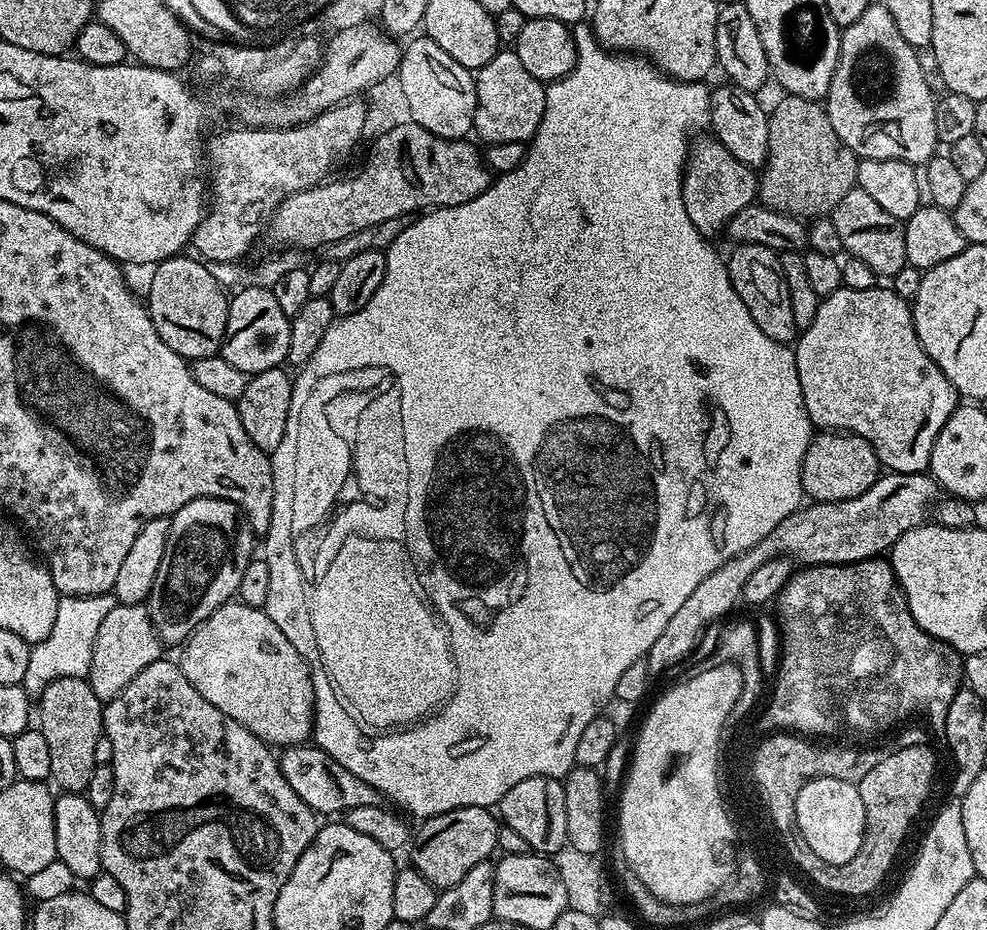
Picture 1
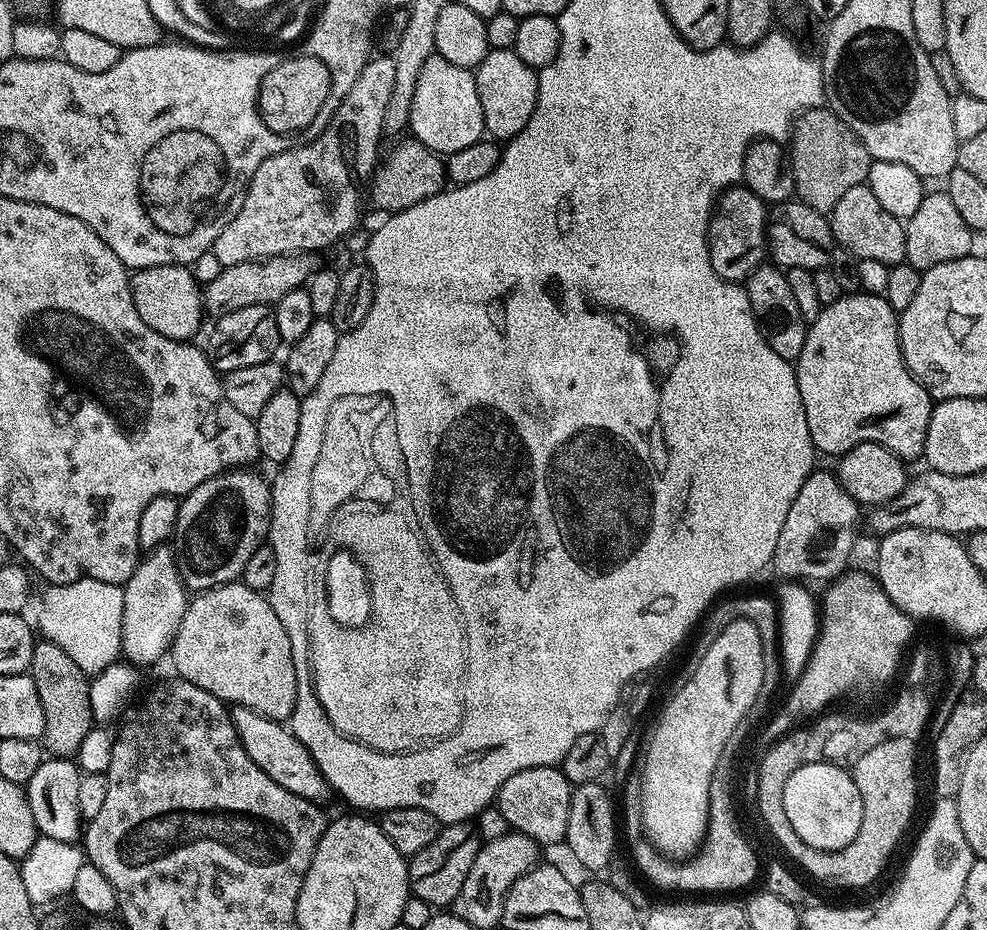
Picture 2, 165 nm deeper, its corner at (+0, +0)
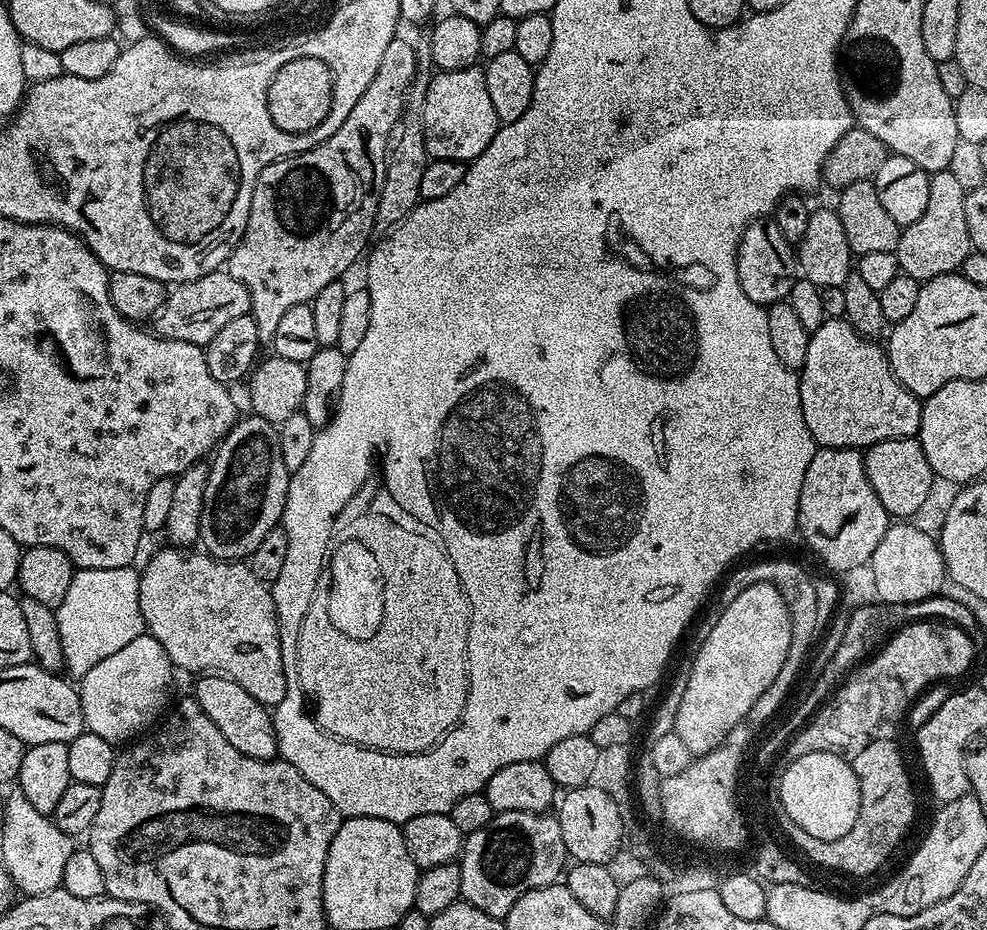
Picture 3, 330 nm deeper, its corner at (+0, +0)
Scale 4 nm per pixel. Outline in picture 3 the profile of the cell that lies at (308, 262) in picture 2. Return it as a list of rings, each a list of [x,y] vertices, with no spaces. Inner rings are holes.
[[[217,270],[202,278],[188,280],[167,289],[164,304],[154,317],[154,331],[161,340],[177,340],[206,346],[234,318],[249,315],[252,303],[250,294],[238,278],[226,270]]]

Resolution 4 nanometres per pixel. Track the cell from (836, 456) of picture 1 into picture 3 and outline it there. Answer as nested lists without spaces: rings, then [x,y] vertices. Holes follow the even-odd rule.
[[[919,439],[887,440],[878,442],[864,452],[864,469],[878,502],[892,518],[912,518],[912,515],[932,496],[932,467],[926,462]]]

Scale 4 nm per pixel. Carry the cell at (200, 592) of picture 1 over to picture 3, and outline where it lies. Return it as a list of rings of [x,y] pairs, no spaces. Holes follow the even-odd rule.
[[[248,414],[245,420],[244,417],[237,419],[236,424],[220,441],[210,460],[200,519],[199,543],[203,551],[216,560],[240,562],[251,557],[252,551],[261,544],[262,538],[266,538],[266,534],[270,534],[270,530],[283,521],[289,479],[286,462],[282,462],[277,425],[255,414]]]

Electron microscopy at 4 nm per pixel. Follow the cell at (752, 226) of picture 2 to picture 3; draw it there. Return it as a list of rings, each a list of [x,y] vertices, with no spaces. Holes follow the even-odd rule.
[[[761,218],[749,224],[740,239],[736,261],[738,262],[738,282],[742,282],[742,290],[746,293],[746,298],[750,298],[750,302],[767,306],[787,301],[790,290],[798,278],[798,256],[794,251],[794,245],[782,234],[782,230],[778,230],[775,219]]]

